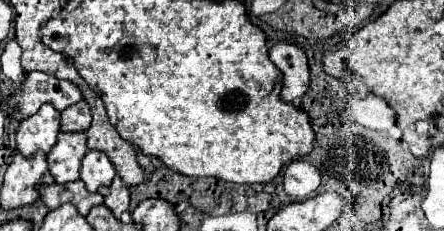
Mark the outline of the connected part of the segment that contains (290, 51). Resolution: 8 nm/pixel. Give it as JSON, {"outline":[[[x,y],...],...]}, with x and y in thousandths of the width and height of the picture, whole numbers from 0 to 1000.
{"outline":[[[628,182],[606,216],[606,251],[637,312],[633,424],[646,442],[678,424],[696,381],[696,286],[687,225],[660,190]]]}

